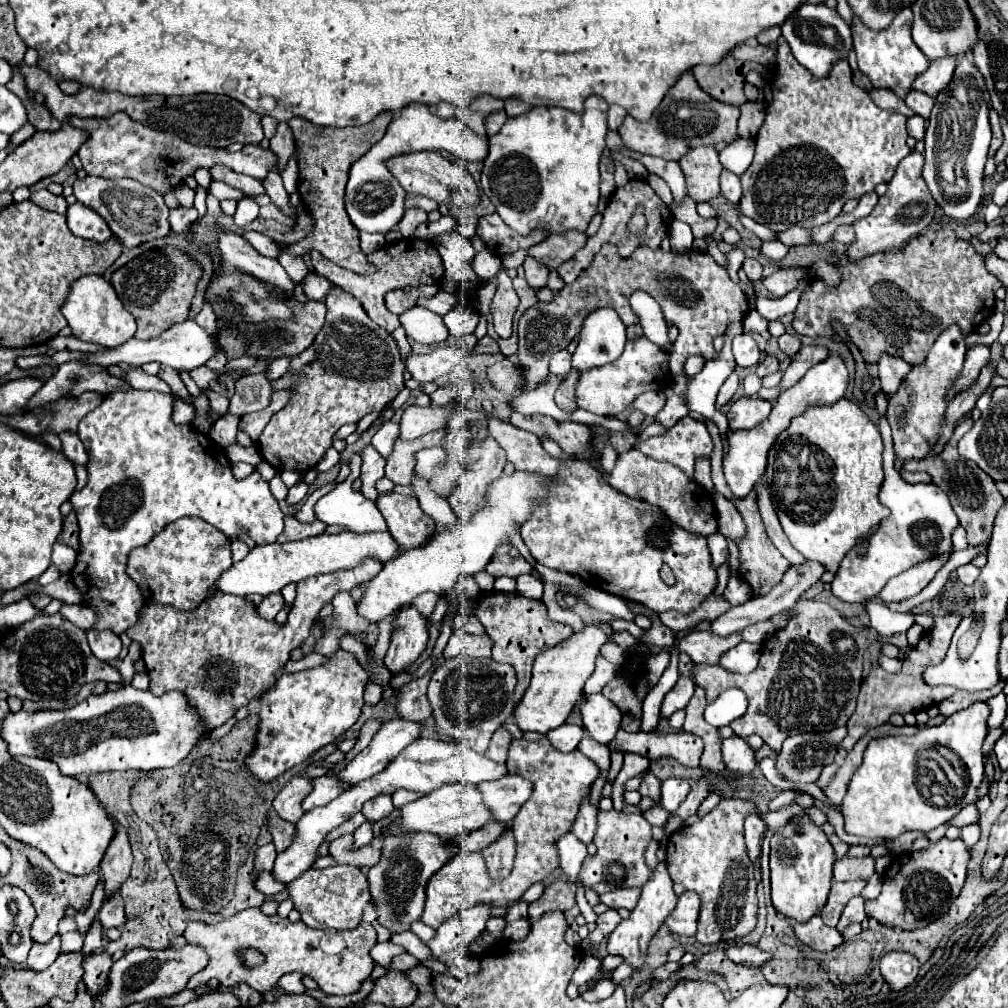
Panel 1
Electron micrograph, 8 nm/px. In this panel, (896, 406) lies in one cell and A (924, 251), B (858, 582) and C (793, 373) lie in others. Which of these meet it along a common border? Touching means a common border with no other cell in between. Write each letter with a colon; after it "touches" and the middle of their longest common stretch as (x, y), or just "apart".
A: touches (935, 340)
B: touches (890, 434)
C: apart

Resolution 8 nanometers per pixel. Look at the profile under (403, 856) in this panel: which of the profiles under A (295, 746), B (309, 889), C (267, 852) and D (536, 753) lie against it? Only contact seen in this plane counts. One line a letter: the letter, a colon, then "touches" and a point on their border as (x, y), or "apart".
A: apart
B: touches (368, 886)
C: apart
D: touches (429, 880)

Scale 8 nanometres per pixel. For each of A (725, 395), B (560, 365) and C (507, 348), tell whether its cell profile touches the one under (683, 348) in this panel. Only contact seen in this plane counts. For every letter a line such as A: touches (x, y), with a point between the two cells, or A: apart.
A: apart
B: touches (551, 358)
C: touches (518, 346)

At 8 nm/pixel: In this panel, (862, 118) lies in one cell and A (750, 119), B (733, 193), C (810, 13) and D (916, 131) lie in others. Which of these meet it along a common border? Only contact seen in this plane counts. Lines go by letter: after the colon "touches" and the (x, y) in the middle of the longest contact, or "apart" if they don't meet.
A: touches (762, 123)
B: touches (741, 190)
C: touches (804, 65)
D: touches (905, 127)

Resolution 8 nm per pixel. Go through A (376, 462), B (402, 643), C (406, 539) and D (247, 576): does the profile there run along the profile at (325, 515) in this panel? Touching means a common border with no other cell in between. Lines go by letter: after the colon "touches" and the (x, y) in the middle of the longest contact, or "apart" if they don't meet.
A: touches (360, 465)
B: apart
C: touches (381, 515)
D: touches (367, 532)

